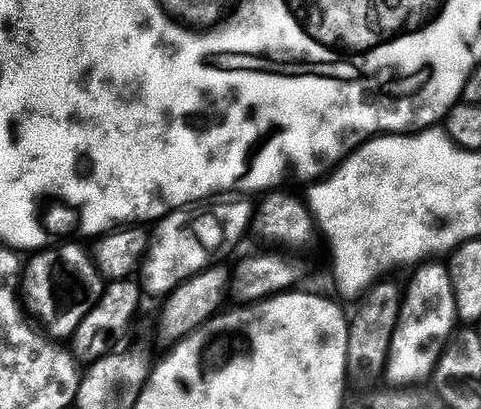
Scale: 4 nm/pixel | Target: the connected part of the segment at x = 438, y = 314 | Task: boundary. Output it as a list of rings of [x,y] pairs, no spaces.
[[[425,263],[404,290],[401,302],[401,318],[393,332],[389,361],[385,364],[384,380],[393,385],[417,385],[420,381],[428,382],[441,358],[441,353],[449,344],[458,324],[456,295],[453,293],[450,270],[441,263]]]

